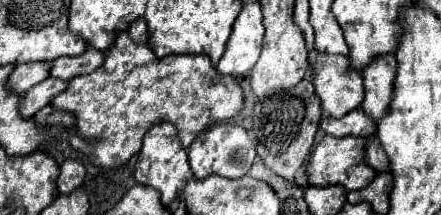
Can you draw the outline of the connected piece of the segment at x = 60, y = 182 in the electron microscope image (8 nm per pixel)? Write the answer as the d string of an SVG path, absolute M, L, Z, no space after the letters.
M66 159L66 161L60 165L60 175L58 175L58 179L56 179L58 191L68 195L72 189L76 189L76 187L82 185L84 175L86 175L86 169L84 169L82 163L78 163L78 161L74 161L74 159Z

